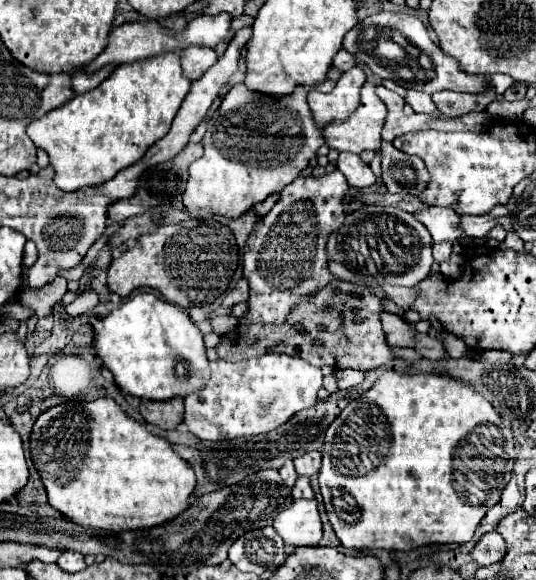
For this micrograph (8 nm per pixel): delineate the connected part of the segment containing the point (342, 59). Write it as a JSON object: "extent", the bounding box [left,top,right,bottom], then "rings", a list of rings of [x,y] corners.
{"extent":[333,49,357,73],"rings":[[[339,49],[339,51],[337,51],[337,55],[333,57],[333,67],[337,67],[341,73],[349,71],[353,65],[357,65],[355,57],[353,57],[353,55],[349,55],[345,49]]]}

